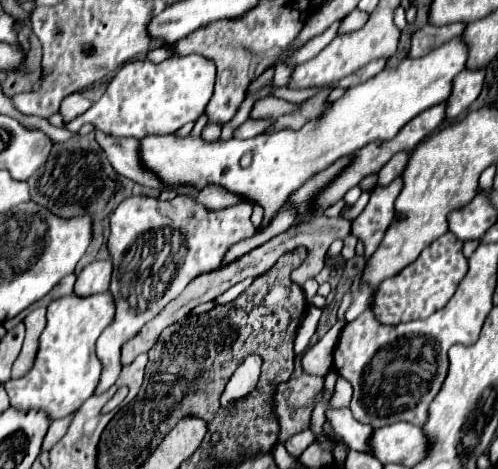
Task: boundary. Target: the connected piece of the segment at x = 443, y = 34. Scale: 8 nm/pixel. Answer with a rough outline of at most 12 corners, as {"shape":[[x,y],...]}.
{"shape":[[466,23],[426,25],[412,37],[410,57],[428,55],[462,35]]}

